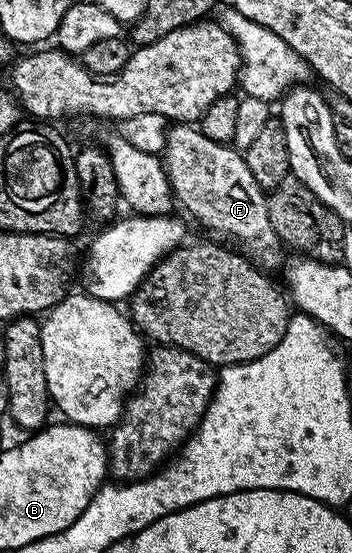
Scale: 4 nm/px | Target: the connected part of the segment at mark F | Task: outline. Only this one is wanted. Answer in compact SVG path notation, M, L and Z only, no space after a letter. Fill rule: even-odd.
M172 125L162 152L163 169L168 175L171 193L201 223L228 239L237 239L248 247L247 254L268 255L278 240L270 225L265 188L254 181L243 154L228 143L219 143L203 135L196 125Z

